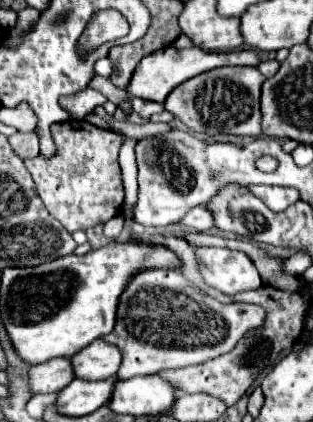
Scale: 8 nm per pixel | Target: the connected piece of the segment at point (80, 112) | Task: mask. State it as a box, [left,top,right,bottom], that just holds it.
[60,88,106,118]

